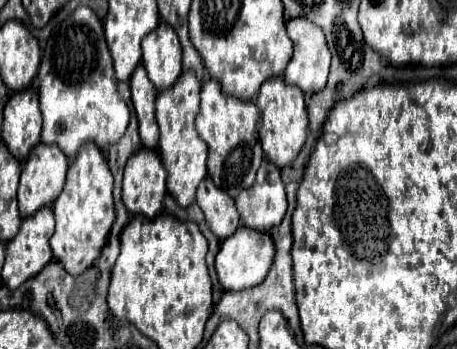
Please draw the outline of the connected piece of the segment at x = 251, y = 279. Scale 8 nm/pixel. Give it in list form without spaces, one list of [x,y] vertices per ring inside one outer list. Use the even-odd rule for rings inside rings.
[[[241,226],[233,236],[221,242],[221,248],[215,256],[215,270],[219,276],[219,282],[225,290],[243,290],[257,286],[261,280],[265,280],[271,264],[275,258],[275,244],[267,232],[249,230]]]

